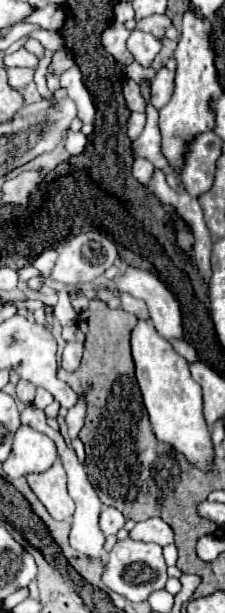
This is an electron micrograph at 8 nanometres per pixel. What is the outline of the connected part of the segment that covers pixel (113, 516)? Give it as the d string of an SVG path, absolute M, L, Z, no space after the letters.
M102 507L102 513L100 513L100 529L106 533L106 535L116 535L122 527L124 527L126 519L124 515L114 509L114 507Z

